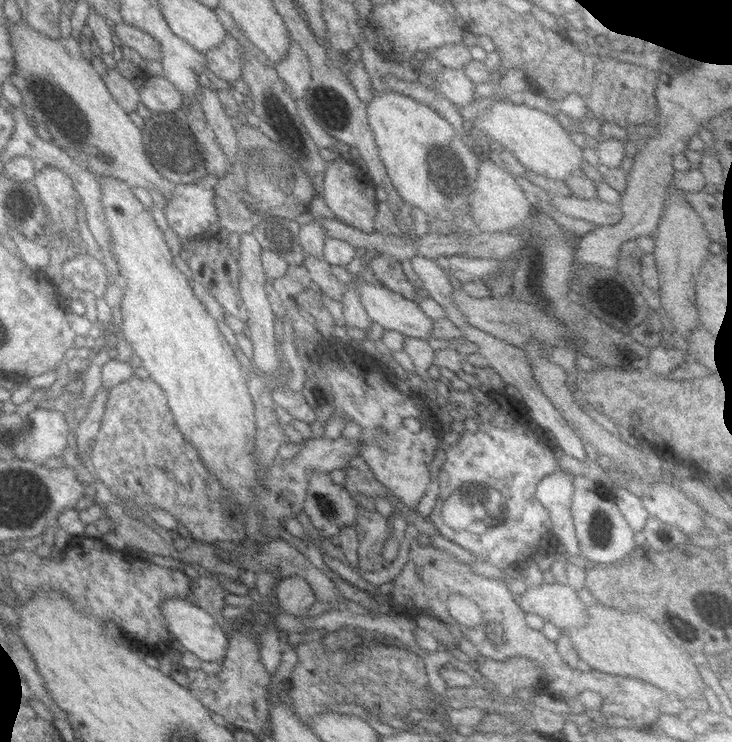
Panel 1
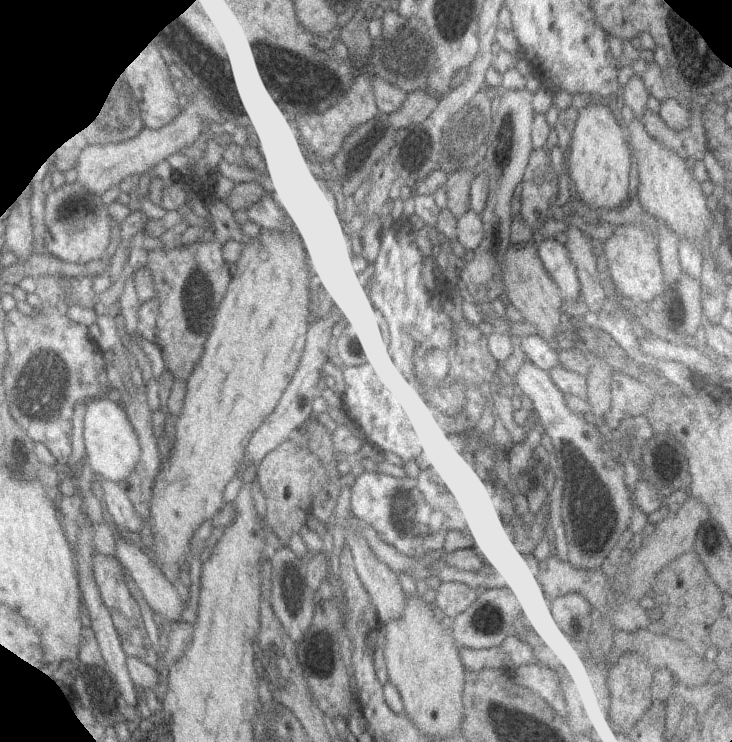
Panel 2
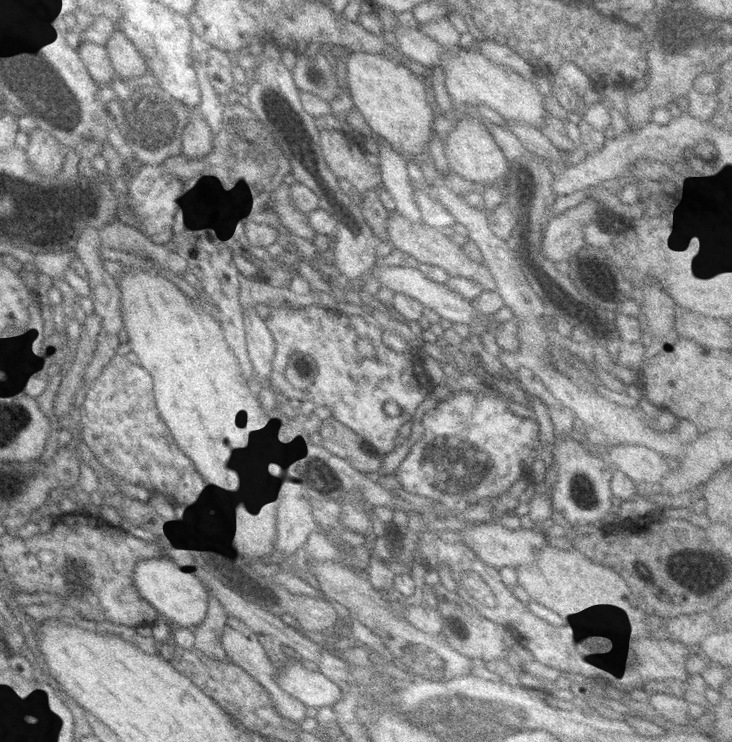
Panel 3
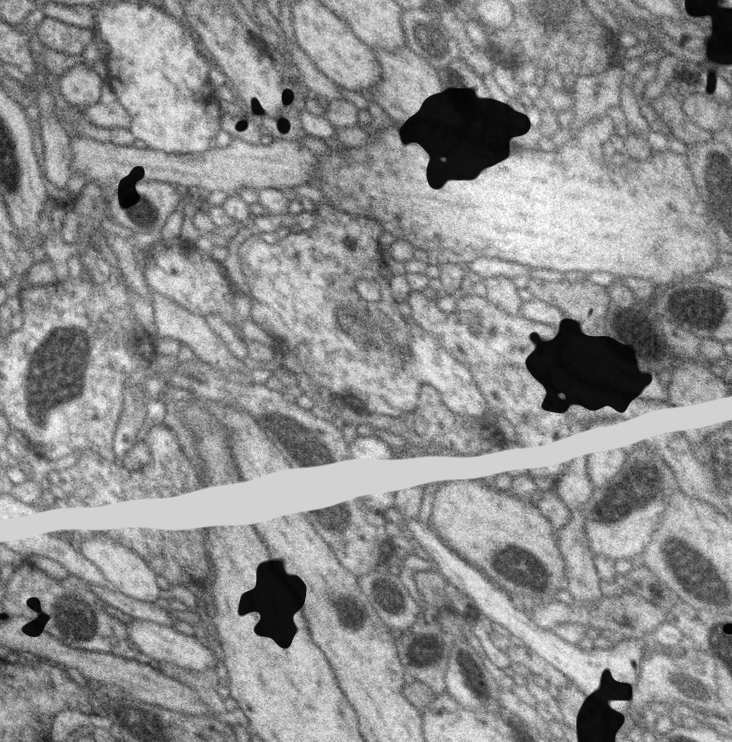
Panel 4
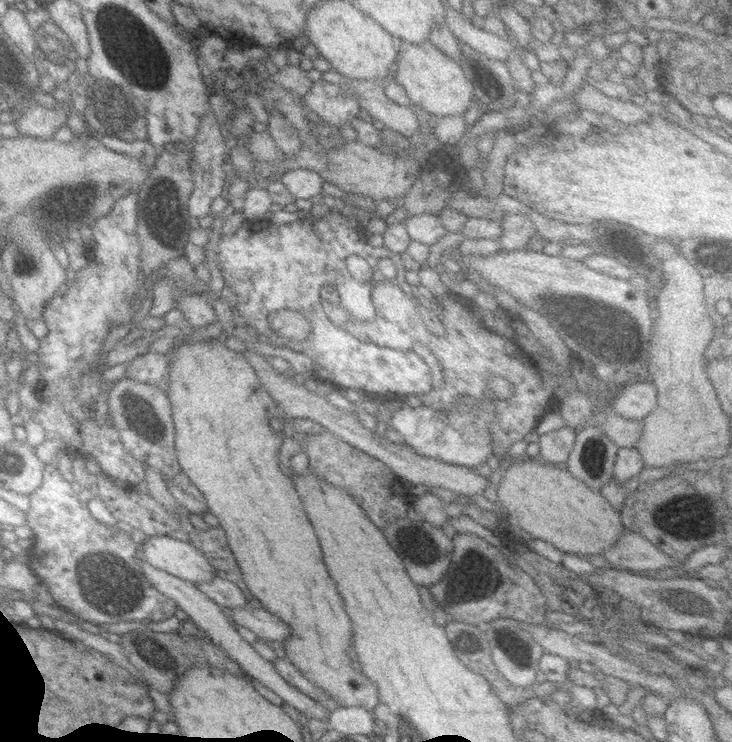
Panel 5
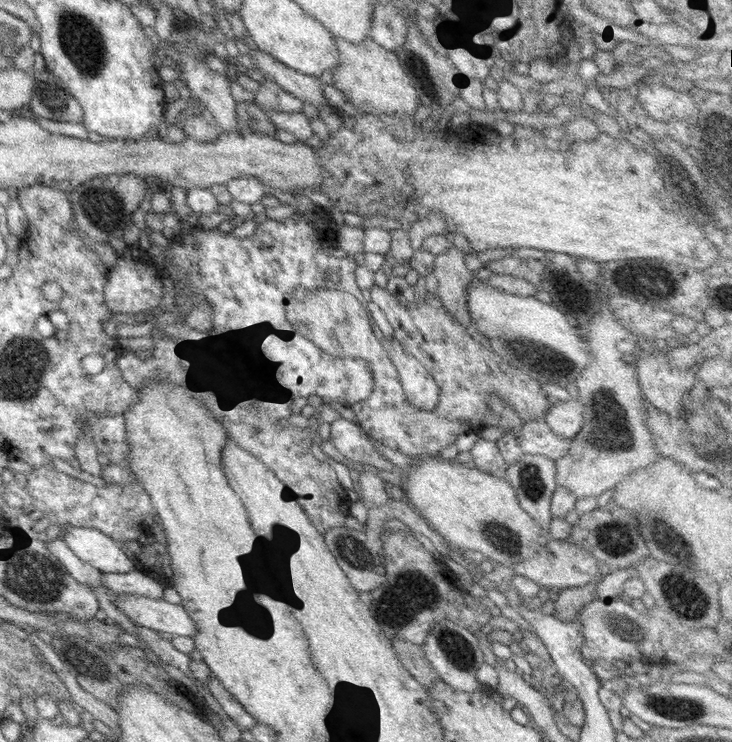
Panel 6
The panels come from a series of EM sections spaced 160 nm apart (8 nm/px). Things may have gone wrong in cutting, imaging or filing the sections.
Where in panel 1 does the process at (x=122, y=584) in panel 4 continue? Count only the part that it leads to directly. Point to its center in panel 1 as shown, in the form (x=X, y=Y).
(x=192, y=629)

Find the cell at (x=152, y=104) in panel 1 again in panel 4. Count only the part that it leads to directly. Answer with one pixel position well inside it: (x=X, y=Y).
(x=79, y=16)

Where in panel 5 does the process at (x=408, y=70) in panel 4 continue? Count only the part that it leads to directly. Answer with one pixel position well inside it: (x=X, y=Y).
(x=432, y=81)

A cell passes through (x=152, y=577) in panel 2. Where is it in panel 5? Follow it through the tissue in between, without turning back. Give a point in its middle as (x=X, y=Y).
(x=264, y=625)

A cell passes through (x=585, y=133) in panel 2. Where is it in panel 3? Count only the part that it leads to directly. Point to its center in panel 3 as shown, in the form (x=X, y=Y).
(x=393, y=102)

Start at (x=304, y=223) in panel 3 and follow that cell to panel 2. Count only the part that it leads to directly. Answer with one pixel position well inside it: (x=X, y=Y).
(x=456, y=184)

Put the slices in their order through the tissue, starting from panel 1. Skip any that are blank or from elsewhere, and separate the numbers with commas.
1, 3, 2, 5, 6, 4

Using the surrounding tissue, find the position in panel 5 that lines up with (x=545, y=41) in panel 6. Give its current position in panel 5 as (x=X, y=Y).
(x=581, y=21)

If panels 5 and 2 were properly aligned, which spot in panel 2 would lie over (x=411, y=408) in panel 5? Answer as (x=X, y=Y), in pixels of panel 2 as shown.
(x=376, y=462)

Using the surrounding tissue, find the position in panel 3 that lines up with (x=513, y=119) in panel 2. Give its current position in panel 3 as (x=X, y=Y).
(x=277, y=111)

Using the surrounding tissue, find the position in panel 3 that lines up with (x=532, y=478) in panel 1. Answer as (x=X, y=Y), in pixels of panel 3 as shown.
(x=518, y=438)

